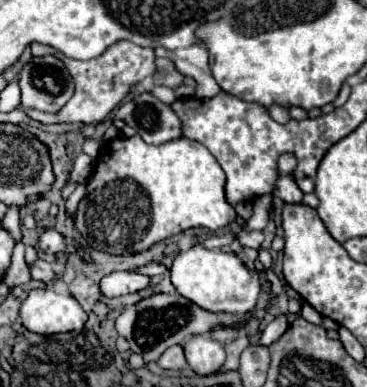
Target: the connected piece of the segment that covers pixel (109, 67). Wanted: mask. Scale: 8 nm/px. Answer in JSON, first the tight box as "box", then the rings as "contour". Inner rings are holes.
{"box":[22,40,156,124],"contour":[[[120,40],[120,42],[112,44],[102,56],[86,60],[86,62],[66,58],[64,54],[52,50],[52,46],[44,46],[44,44],[36,44],[36,42],[32,44],[32,54],[34,56],[54,54],[56,58],[64,60],[64,64],[68,66],[68,70],[72,72],[74,82],[76,82],[74,96],[54,116],[46,116],[44,112],[34,110],[34,108],[22,108],[28,118],[32,118],[32,120],[36,120],[40,124],[98,124],[116,108],[116,104],[122,102],[122,98],[132,90],[132,84],[144,80],[146,76],[152,76],[154,70],[156,70],[154,50],[136,46],[136,44],[128,42],[128,40]]]}

